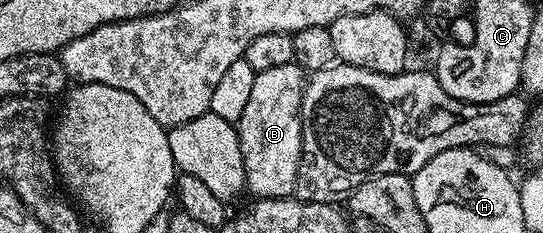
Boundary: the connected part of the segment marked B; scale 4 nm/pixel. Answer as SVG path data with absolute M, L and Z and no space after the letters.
M296 62L287 66L275 66L272 70L263 70L257 74L255 78L255 87L251 90L251 102L247 102L246 108L243 110L240 120L236 121L235 127L238 134L239 146L242 148L243 166L246 168L246 185L248 191L254 192L254 197L267 199L275 199L277 197L292 197L297 191L297 176L302 175L301 171L301 103L305 94L305 81L307 73L304 68L300 68Z

